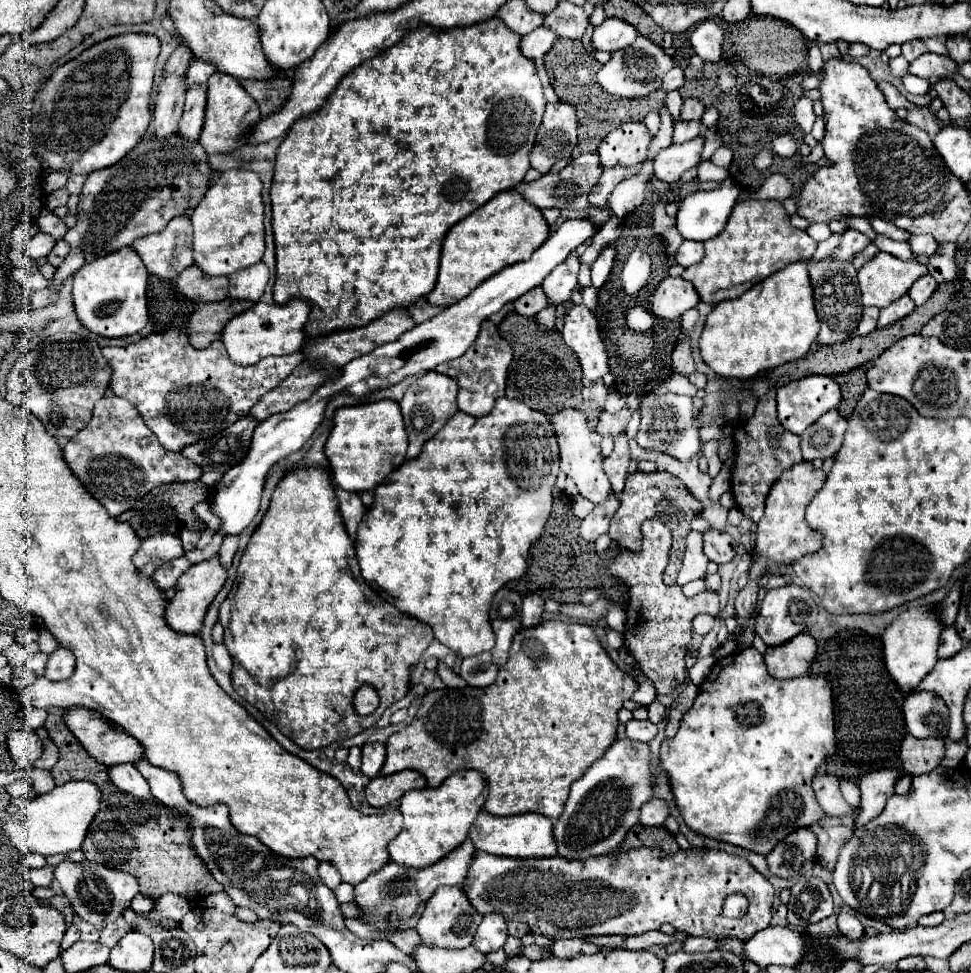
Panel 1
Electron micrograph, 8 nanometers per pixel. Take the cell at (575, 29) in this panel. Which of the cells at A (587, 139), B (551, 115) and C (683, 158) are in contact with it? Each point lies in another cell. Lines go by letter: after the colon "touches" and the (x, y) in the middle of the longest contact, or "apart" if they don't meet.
A: touches (569, 38)
B: apart
C: apart

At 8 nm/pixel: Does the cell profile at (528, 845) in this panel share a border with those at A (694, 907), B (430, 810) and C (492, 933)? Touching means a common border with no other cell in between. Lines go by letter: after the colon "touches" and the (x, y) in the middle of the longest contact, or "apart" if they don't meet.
A: touches (513, 857)
B: touches (473, 823)
C: apart

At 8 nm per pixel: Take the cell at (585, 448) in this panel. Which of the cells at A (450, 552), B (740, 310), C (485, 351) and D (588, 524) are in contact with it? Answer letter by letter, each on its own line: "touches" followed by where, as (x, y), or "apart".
A: touches (556, 441)
B: apart
C: apart
D: touches (606, 498)

